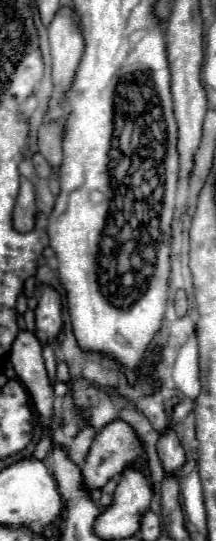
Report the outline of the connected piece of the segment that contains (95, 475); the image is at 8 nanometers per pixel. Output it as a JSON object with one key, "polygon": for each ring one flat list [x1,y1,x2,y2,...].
{"polygon":[[115,419,111,421,109,425,105,425,99,435,95,437,93,445,91,445,91,451,85,459,85,465,81,465,81,475,83,475,83,485,87,487,87,491,93,491,93,489,101,489,111,477,115,475,121,475,127,467,133,467,133,469,145,469,147,465,147,459,143,457,143,449,137,449,137,443,139,443,139,437,135,433,135,429,121,421,121,419]]}

